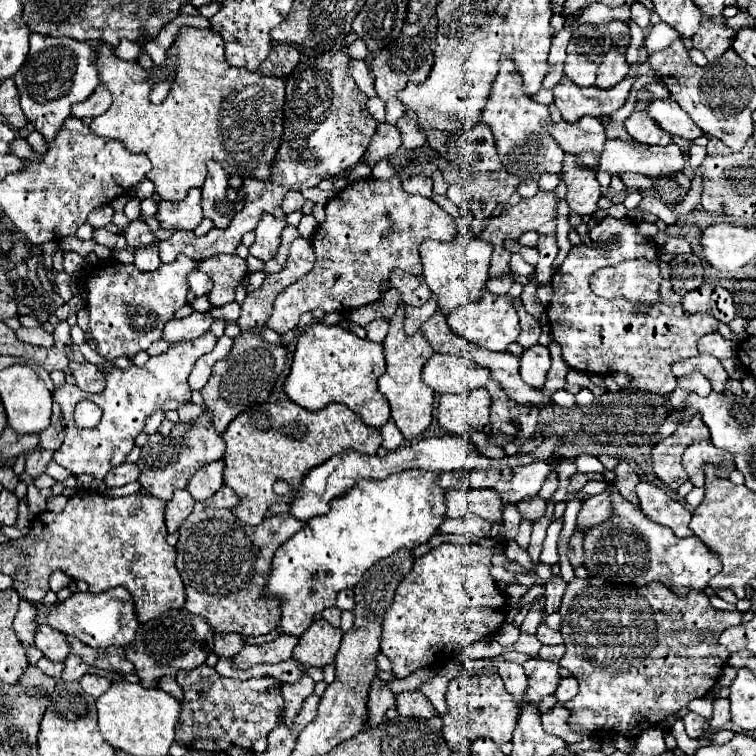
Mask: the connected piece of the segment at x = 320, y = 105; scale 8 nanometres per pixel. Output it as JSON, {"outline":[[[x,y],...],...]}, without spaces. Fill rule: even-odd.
{"outline":[[[307,52],[301,54],[301,62],[287,80],[283,136],[277,156],[269,168],[269,178],[249,178],[243,182],[243,188],[247,192],[247,206],[235,214],[229,228],[213,228],[201,238],[189,230],[179,230],[171,238],[157,242],[161,262],[173,262],[179,254],[189,256],[195,262],[217,254],[233,254],[241,242],[241,236],[255,230],[261,212],[269,212],[277,220],[285,220],[281,202],[289,190],[313,188],[325,178],[343,178],[363,158],[377,128],[377,120],[367,114],[367,96],[351,78],[349,56],[343,52],[325,52],[317,56],[309,56]]]}

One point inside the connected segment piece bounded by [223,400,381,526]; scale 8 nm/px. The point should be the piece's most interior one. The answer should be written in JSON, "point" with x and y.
{"point":[275,440]}

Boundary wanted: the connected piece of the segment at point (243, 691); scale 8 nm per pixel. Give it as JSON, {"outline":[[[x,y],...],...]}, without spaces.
{"outline":[[[207,664],[193,670],[181,670],[175,678],[185,692],[175,728],[175,738],[179,742],[187,748],[209,752],[223,752],[229,746],[259,752],[267,750],[267,734],[277,726],[285,704],[279,680],[265,676],[241,682],[217,674],[217,670]]]}

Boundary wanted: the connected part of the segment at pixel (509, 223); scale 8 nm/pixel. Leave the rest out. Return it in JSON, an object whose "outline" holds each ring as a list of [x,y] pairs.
{"outline":[[[539,190],[533,198],[523,198],[521,204],[507,208],[501,216],[489,216],[487,218],[487,228],[479,234],[481,238],[487,238],[493,244],[493,258],[491,258],[491,272],[489,278],[501,278],[507,276],[509,270],[509,260],[511,252],[505,248],[505,240],[519,240],[525,232],[537,230],[541,224],[555,220],[557,218],[557,196],[553,190]]]}

